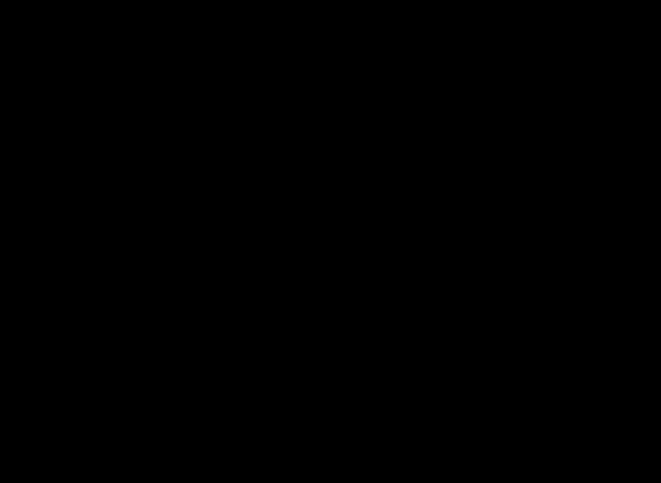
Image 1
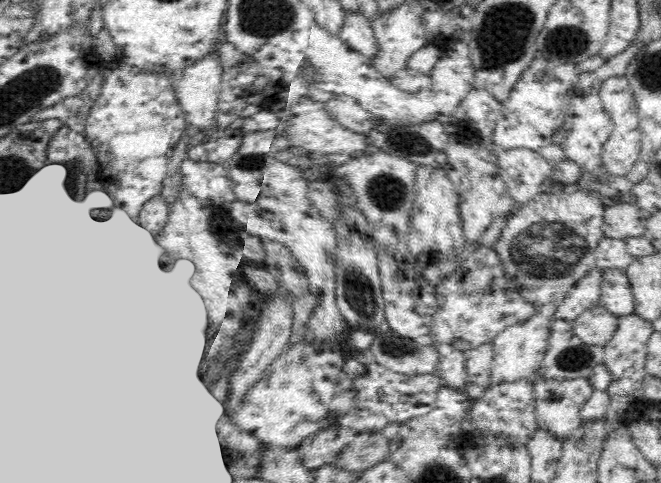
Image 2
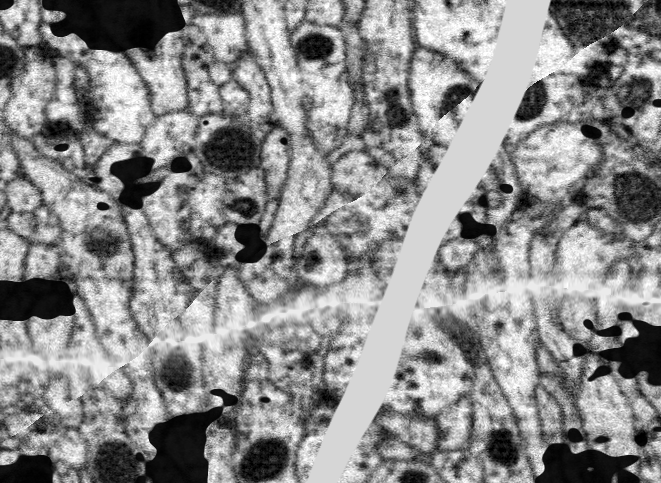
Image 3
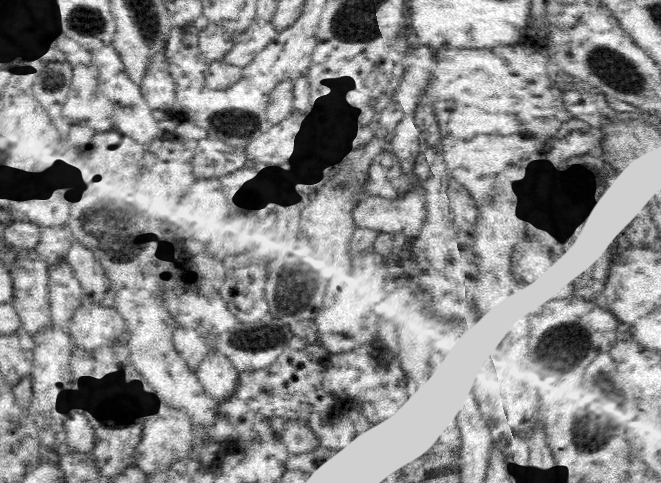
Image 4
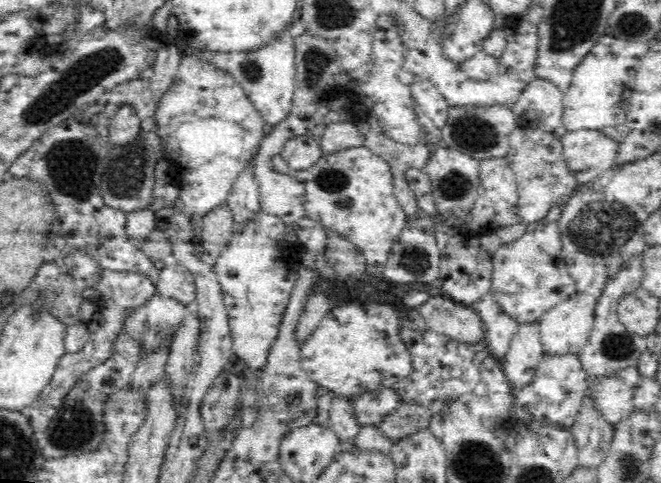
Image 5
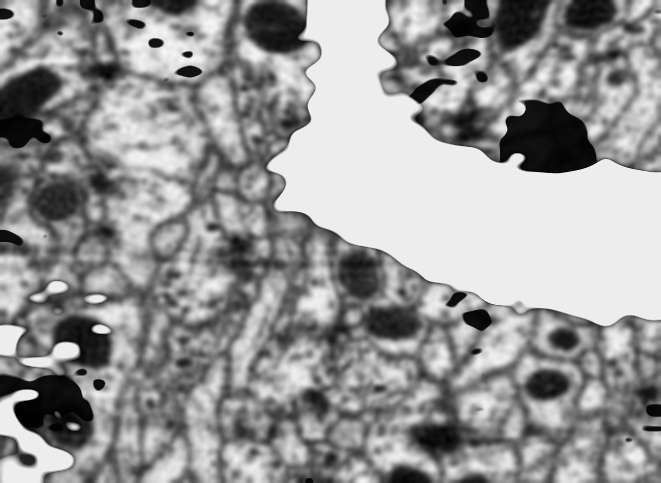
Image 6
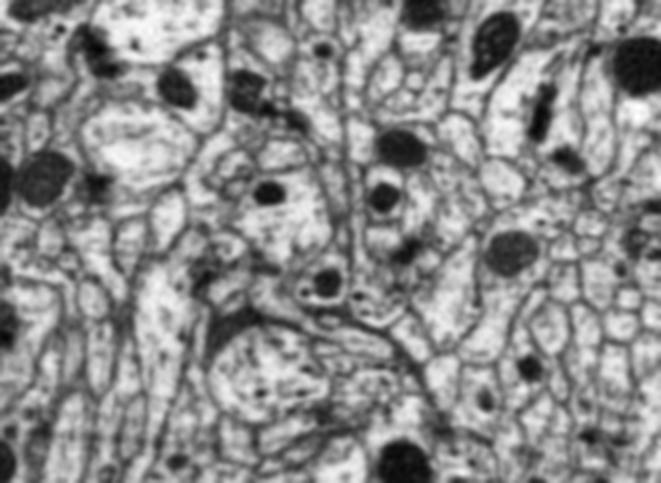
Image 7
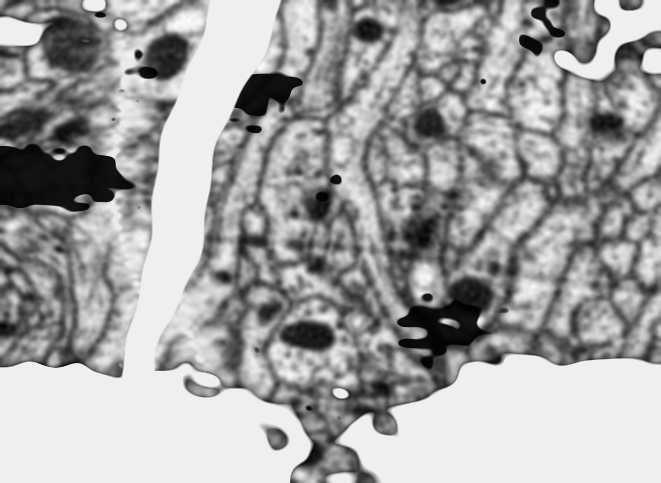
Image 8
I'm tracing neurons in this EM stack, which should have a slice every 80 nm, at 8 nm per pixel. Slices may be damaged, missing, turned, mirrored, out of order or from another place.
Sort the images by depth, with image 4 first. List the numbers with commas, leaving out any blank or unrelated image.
4, 6, 2, 5, 7, 3, 8

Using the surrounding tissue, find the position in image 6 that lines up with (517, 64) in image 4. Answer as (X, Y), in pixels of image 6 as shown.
(122, 92)

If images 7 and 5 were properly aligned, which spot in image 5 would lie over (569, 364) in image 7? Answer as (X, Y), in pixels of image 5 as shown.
(660, 342)

